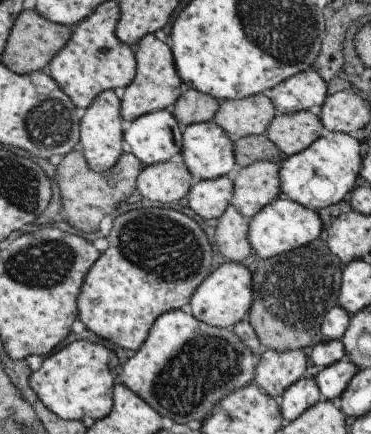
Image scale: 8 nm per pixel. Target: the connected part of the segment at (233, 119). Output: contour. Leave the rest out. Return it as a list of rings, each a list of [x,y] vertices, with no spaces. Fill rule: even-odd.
[[[259,93],[241,100],[222,101],[212,120],[227,134],[239,138],[239,136],[265,134],[275,115],[273,100]]]

